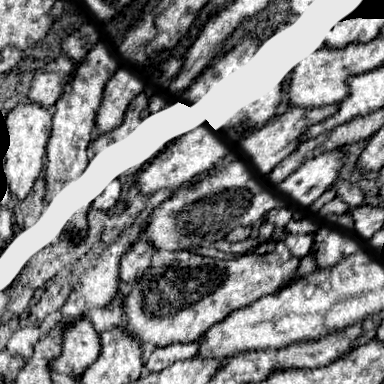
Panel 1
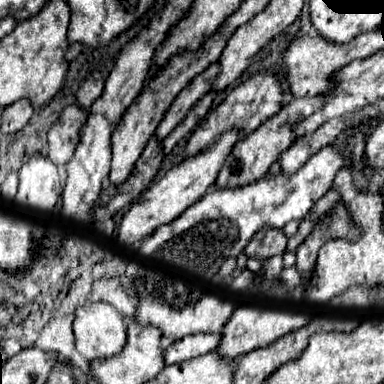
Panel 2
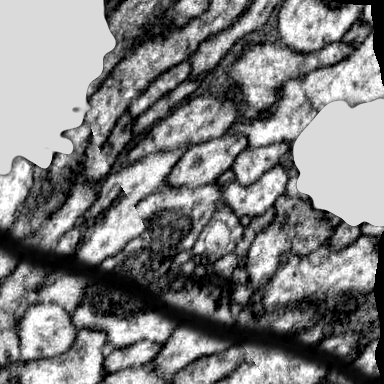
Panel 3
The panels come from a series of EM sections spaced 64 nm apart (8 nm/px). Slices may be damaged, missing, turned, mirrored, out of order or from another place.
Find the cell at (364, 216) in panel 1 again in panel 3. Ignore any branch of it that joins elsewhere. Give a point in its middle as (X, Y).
(348, 232)

